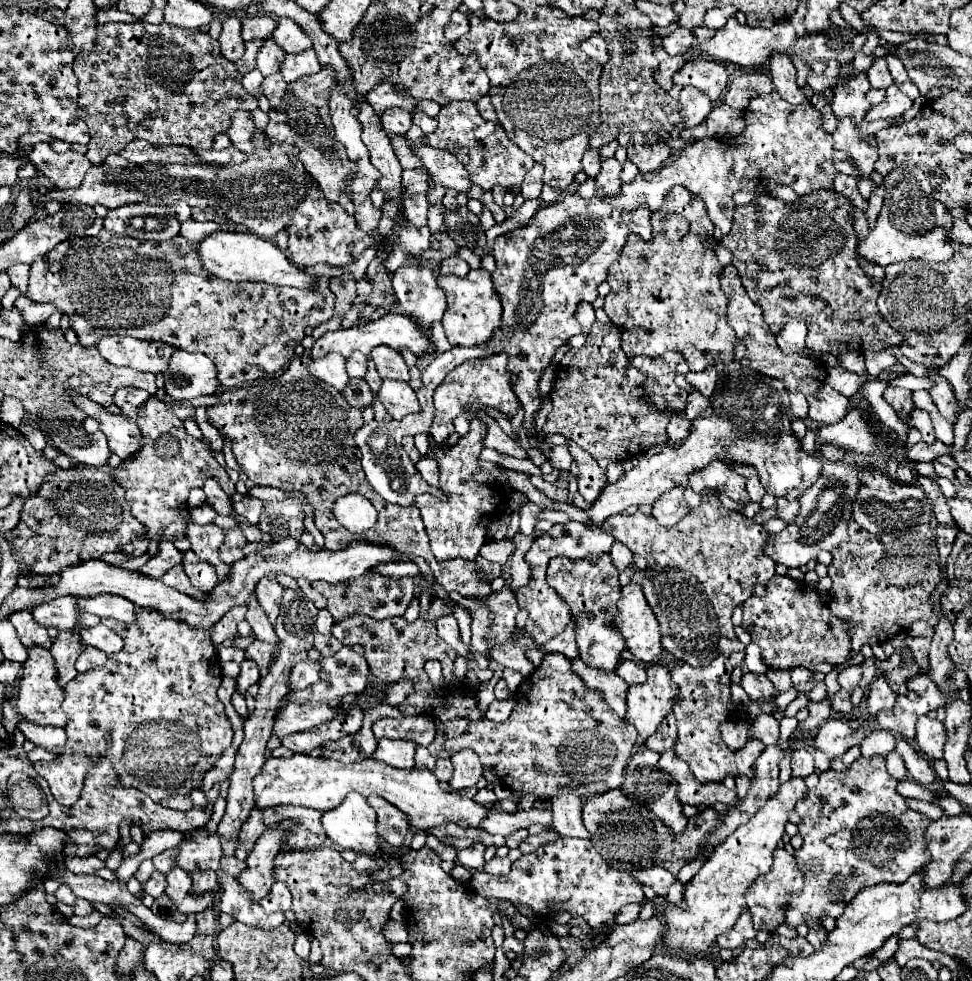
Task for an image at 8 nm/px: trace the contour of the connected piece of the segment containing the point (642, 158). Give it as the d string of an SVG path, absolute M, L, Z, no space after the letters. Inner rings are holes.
M656 132L646 134L624 134L620 136L620 146L626 148L628 160L638 166L642 174L656 172L668 160L670 148L664 140L656 140Z

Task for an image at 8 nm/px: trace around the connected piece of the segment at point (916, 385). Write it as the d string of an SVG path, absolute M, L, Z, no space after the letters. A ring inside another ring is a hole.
M906 374L906 376L900 376L900 378L894 378L894 380L890 380L888 382L890 386L900 386L900 388L908 388L908 390L920 390L920 388L924 388L924 390L930 390L930 386L934 384L934 382L930 382L928 378L916 378L916 376L912 376L912 374Z

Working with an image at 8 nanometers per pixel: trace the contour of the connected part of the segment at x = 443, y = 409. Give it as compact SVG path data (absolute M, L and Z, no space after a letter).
M496 354L486 360L466 360L458 368L446 374L444 382L434 392L434 404L436 404L436 418L432 424L432 438L436 444L442 444L448 434L454 432L452 420L470 404L478 402L484 406L494 406L506 415L514 416L518 409L519 400L510 388L510 376L506 374L506 354Z

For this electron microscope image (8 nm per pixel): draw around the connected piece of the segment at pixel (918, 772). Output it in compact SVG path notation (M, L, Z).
M896 738L896 752L904 758L908 774L910 774L918 784L930 786L930 784L936 782L936 774L934 774L934 770L930 768L928 760L926 760L922 754L918 754L906 740Z

